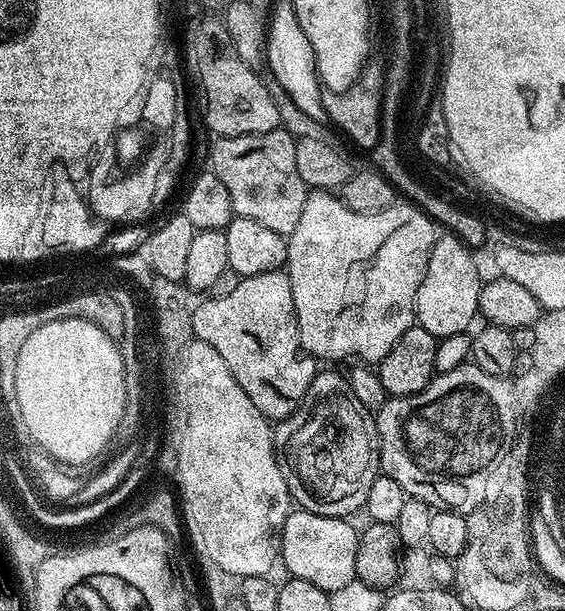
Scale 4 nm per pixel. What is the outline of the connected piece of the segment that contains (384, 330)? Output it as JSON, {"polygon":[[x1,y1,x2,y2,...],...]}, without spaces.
{"polygon":[[316,189,314,192,308,193,305,208,301,208,301,220,297,220,297,228,293,228,293,232,287,238,285,269,289,276,289,284,293,288,293,308,297,316,299,343,312,358,316,360,324,358,327,361,324,363,327,364,339,364,335,362,343,362,346,358,355,358,351,360,358,360,363,364,378,364,389,352,389,348,393,348,393,344,397,344,397,340,401,340,401,336,405,336,405,332,409,332,409,328,416,325,417,288,421,288,421,280,425,276,425,268,429,264,431,249,437,237,437,223,430,214,425,213,418,206,406,205,396,204,372,214,362,214,361,212,353,212,353,208,349,208,343,203,342,197,336,196,326,189]]}

